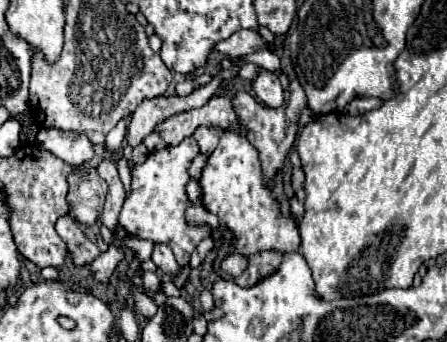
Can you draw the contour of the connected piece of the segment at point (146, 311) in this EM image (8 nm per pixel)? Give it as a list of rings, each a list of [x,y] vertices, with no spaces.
[[[136,274],[136,276],[132,278],[132,296],[134,296],[134,310],[136,310],[138,314],[146,316],[146,318],[152,318],[154,312],[158,310],[158,306],[144,294],[140,274]]]

